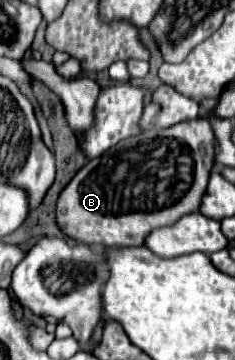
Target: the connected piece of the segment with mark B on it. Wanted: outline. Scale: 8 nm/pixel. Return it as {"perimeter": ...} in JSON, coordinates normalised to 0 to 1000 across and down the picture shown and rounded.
{"perimeter":[[[872,331],[779,336],[719,358],[634,358],[600,375],[506,392],[430,436],[387,442],[260,531],[243,558],[243,619],[302,664],[370,681],[438,686],[583,686],[668,631],[753,619],[762,603],[804,597],[855,575],[881,525],[889,481],[915,447],[915,375]]]}

